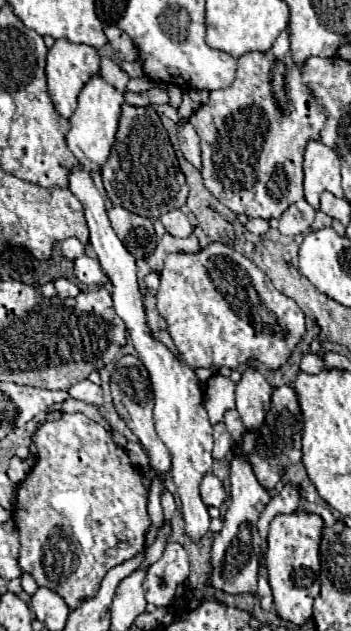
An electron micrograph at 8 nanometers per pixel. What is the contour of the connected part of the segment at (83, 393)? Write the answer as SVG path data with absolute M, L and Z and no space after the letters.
M82 380L82 382L74 384L68 392L76 400L82 400L82 402L88 402L88 404L94 404L94 406L102 404L102 388L96 386L94 382L90 382L90 380Z

